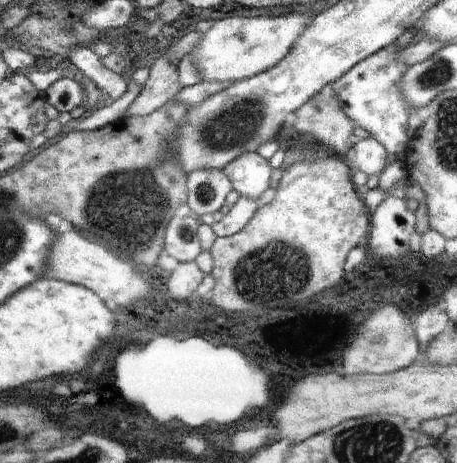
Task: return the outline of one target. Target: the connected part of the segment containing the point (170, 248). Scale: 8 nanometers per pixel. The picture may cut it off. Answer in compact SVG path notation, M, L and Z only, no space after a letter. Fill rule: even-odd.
M192 213L172 219L165 234L165 251L179 262L194 262L202 252L197 227L199 223Z

